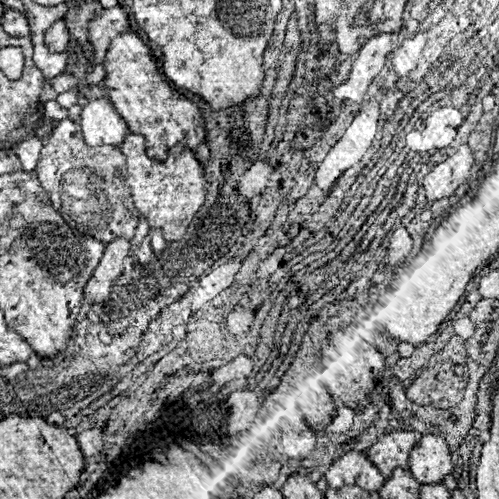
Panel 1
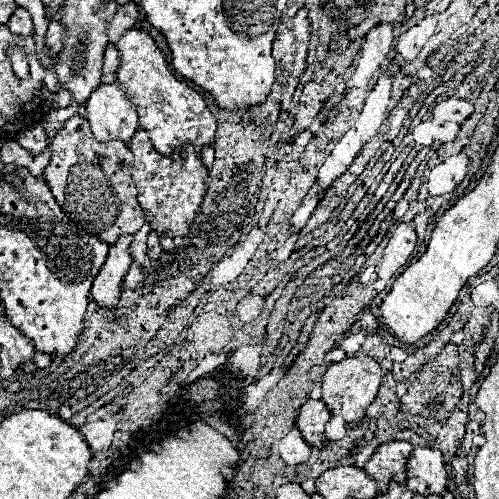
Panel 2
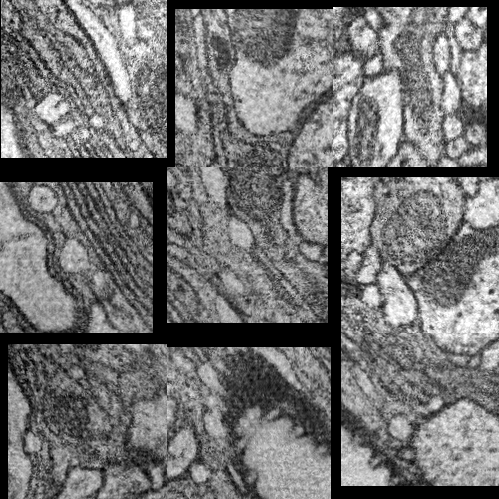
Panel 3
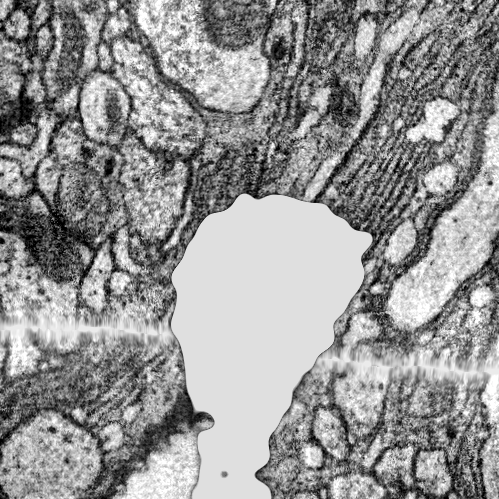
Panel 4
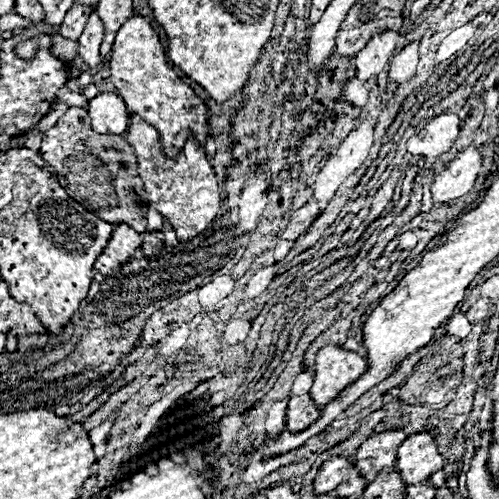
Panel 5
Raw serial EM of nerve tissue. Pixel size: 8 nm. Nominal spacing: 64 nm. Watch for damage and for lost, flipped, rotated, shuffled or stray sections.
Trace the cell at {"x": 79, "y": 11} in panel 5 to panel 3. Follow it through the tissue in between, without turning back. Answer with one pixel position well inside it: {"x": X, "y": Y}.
{"x": 441, "y": 57}

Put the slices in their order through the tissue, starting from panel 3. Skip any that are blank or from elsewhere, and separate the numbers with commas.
3, 4, 2, 1, 5

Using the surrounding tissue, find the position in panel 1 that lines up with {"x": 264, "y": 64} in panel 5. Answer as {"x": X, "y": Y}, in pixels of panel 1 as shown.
{"x": 262, "y": 70}

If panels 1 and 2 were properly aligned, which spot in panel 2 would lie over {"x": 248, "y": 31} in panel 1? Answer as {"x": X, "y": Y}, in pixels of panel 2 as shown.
{"x": 254, "y": 24}

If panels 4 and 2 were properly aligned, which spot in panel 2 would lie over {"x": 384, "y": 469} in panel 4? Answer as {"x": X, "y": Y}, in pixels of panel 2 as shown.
{"x": 375, "y": 469}

